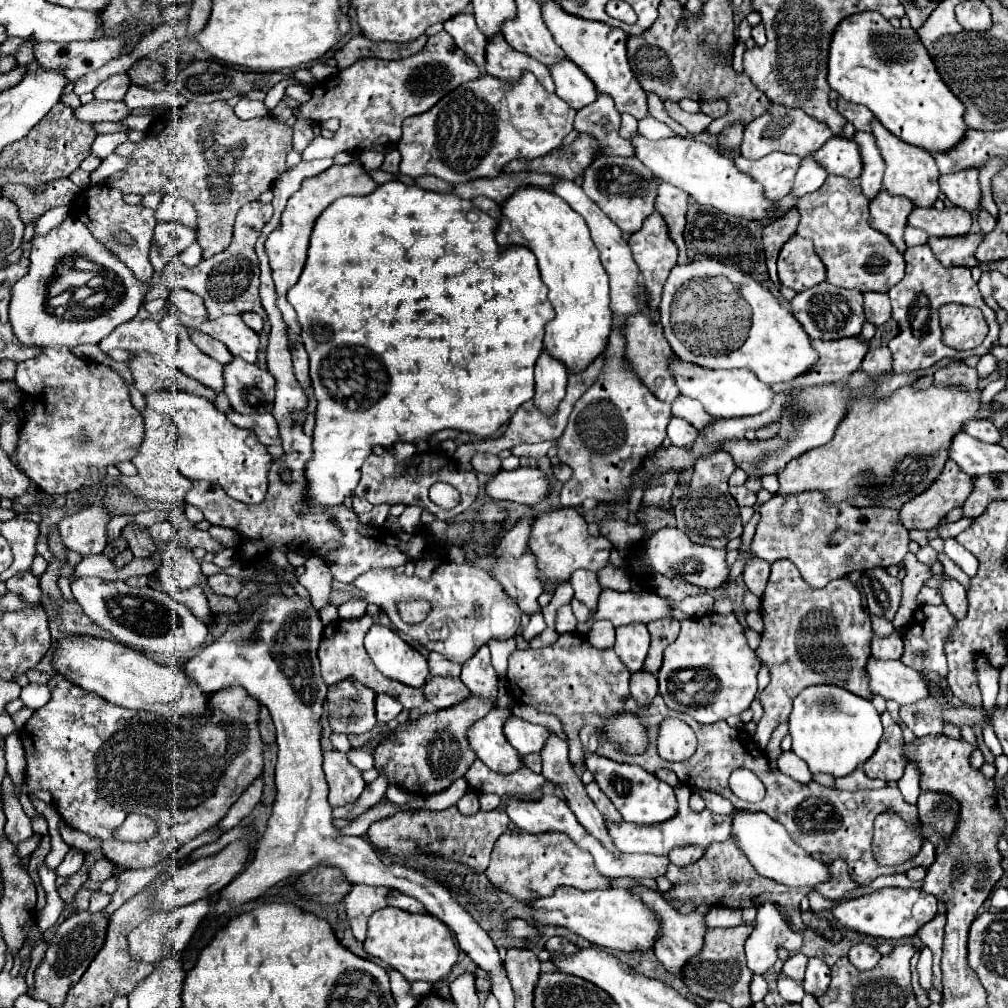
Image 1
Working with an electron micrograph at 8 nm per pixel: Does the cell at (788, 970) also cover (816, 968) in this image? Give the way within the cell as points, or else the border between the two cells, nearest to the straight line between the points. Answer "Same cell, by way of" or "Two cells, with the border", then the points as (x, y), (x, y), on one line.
Two cells, with the border (804, 982), (804, 974), (806, 973), (808, 958)

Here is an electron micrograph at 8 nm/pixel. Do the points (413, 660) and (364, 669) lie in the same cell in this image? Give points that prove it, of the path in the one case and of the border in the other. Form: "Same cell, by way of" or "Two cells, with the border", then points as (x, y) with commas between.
Two cells, with the border (374, 623), (365, 635), (364, 646), (375, 667), (385, 677), (389, 677), (389, 679), (394, 679), (411, 687), (422, 688)

